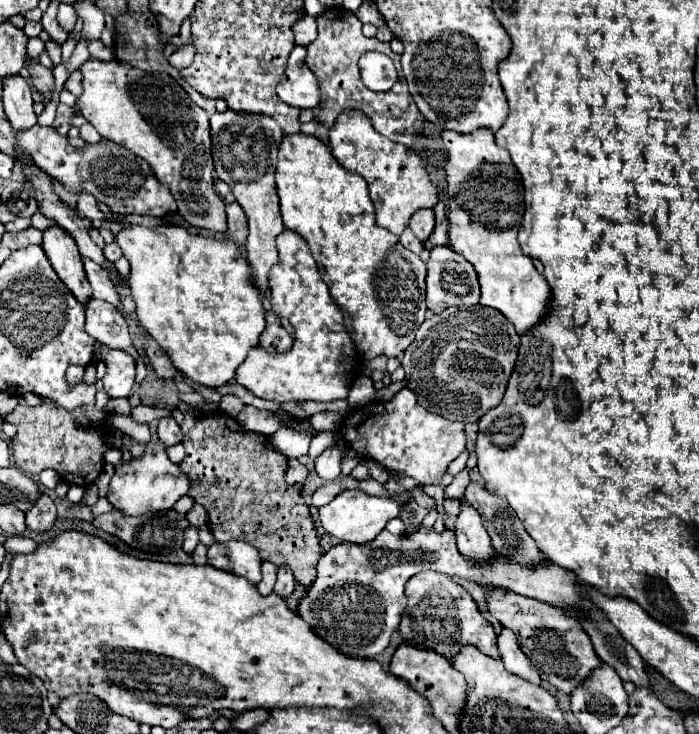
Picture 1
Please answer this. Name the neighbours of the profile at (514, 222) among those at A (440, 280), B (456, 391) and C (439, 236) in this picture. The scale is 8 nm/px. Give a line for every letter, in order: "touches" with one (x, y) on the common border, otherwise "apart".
A: touches (473, 268)
B: touches (503, 316)
C: touches (448, 223)

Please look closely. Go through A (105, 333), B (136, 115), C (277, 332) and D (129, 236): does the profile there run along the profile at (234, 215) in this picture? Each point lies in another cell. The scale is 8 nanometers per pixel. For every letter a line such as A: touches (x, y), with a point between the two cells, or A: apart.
A: apart
B: touches (226, 218)
C: apart
D: touches (234, 243)

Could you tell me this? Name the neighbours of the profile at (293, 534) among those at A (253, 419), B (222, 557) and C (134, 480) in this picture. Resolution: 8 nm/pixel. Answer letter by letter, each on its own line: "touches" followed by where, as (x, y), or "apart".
A: touches (248, 430)
B: touches (245, 542)
C: touches (185, 476)

